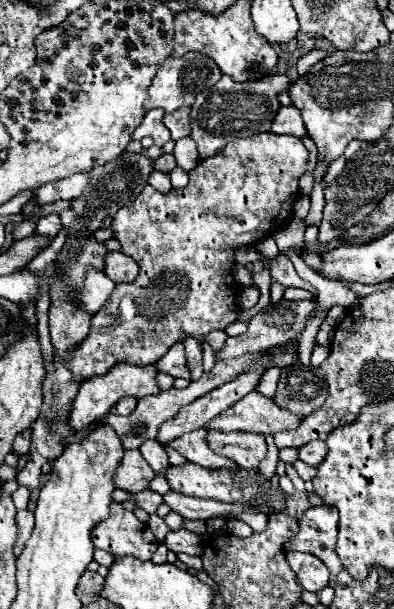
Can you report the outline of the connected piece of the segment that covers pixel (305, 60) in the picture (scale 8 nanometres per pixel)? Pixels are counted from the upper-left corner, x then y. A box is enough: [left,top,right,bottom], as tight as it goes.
[298,49,328,75]

